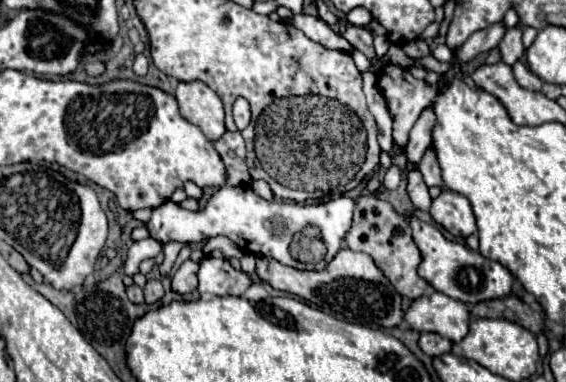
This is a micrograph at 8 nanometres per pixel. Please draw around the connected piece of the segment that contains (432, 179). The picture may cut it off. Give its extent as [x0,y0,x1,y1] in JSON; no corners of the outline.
[418,148,442,186]

